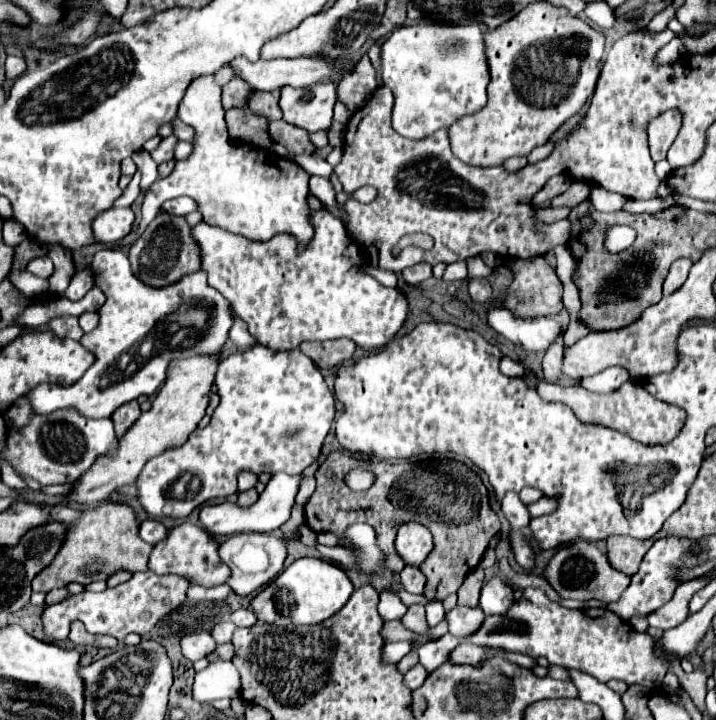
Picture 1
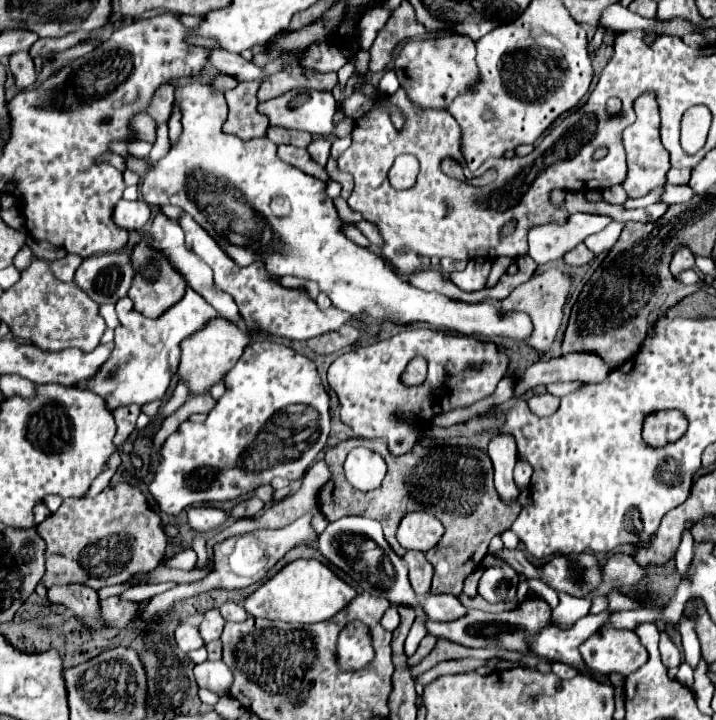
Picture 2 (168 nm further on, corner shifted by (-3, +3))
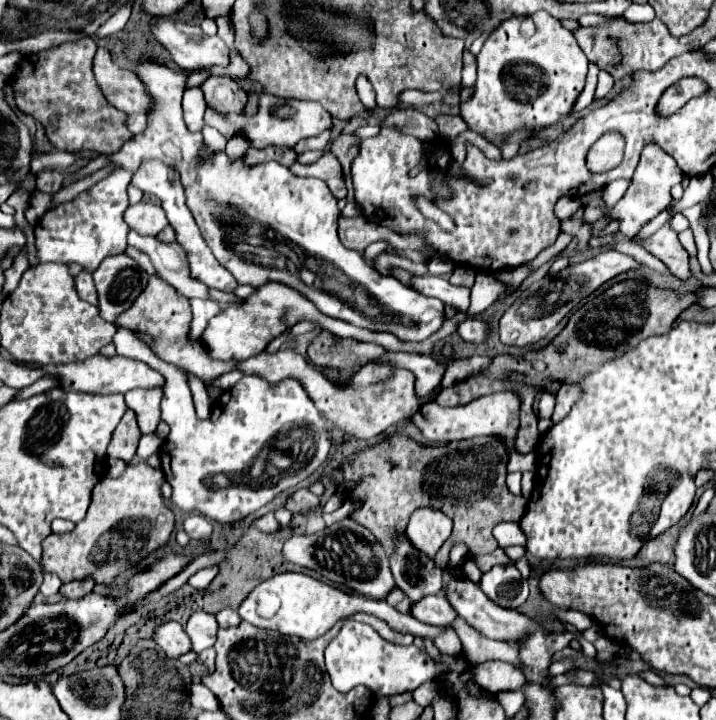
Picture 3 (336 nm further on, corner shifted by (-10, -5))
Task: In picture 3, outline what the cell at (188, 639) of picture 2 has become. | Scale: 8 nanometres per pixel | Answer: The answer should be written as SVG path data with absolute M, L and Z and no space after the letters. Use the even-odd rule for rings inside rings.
M166 622L156 628L154 640L160 644L168 658L178 658L192 650L192 642L188 642L188 634L184 634L182 624Z

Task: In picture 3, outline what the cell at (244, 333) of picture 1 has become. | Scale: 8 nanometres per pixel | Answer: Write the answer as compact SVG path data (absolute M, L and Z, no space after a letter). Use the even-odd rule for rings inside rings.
M130 232L128 246L148 254L158 276L174 286L178 294L190 300L210 298L210 286L204 286L204 282L196 282L196 278L188 274L188 260L184 258L184 250L180 250L178 242L164 244L156 236L140 236L136 232Z

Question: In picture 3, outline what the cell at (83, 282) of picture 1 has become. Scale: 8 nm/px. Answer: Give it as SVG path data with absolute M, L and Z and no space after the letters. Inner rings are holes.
M116 254L104 258L92 278L98 290L100 316L106 322L116 322L146 288L150 276L128 254Z

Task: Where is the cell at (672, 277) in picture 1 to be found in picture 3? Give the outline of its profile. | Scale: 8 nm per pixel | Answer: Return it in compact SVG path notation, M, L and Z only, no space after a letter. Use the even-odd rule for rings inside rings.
M664 224L654 236L650 236L648 240L642 242L642 246L654 254L656 258L660 258L674 276L678 278L688 278L690 276L690 266L688 266L688 252L684 250L684 246L678 240L678 234Z

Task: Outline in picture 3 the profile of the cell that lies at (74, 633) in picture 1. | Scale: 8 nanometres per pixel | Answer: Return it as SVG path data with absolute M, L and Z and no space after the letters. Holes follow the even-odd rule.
M86 578L86 580L76 580L76 582L68 582L60 586L60 596L68 598L68 600L80 600L84 598L84 594L90 594L94 590L94 580Z

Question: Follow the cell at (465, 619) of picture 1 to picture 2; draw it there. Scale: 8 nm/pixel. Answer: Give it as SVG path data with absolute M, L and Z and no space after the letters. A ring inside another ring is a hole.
M429 594L417 604L417 608L423 610L429 620L437 622L449 622L453 618L461 618L461 614L467 614L467 608L453 594Z

